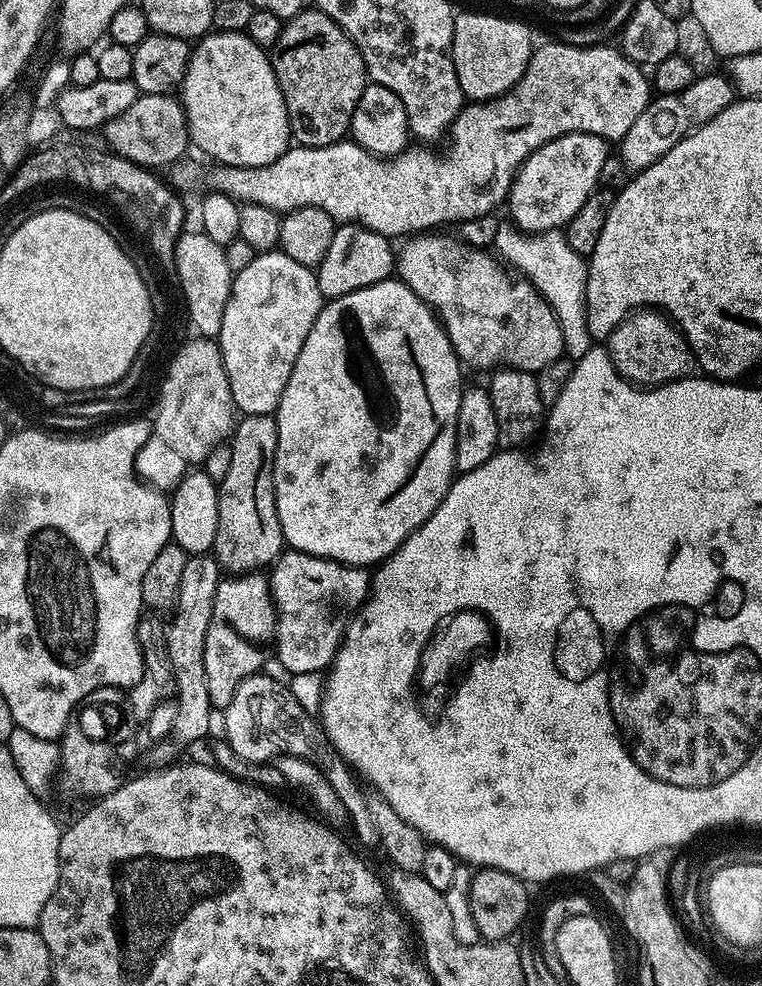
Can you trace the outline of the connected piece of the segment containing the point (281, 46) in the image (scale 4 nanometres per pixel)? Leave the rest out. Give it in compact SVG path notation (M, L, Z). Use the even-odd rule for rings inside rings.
M305 10L285 23L270 59L286 102L292 140L302 148L317 148L345 139L366 83L362 54L352 39L325 12Z

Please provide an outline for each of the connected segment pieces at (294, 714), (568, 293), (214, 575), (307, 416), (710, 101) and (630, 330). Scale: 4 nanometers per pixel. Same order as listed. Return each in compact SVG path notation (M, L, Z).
M263 674L248 676L240 683L238 690L234 690L230 706L222 712L223 735L228 745L236 756L252 766L264 766L283 756L303 757L311 761L333 787L338 805L344 808L345 814L367 817L368 796L360 789L361 781L354 775L353 769L337 756L335 748L327 739L320 738L316 744L312 728L308 725L308 716L300 702L301 697L293 693L287 683L275 681Z
M507 227L500 228L496 232L495 251L499 259L505 265L513 264L520 271L517 273L535 286L540 297L552 307L552 313L562 326L565 353L572 358L586 354L586 350L594 347L594 341L586 322L588 265L585 257L579 256L570 247L563 231L523 234L515 227Z
M189 555L184 573L180 597L174 605L176 617L167 625L167 639L173 676L176 679L175 702L178 706L175 735L184 740L200 740L212 728L214 709L210 702L210 690L206 690L206 666L204 651L206 650L206 630L210 630L210 614L214 610L214 594L218 594L218 586L222 579L222 569L215 555Z
M389 278L378 282L374 286L366 286L362 290L354 290L345 296L337 296L329 299L324 307L320 309L318 318L314 326L310 326L310 334L306 334L306 342L302 342L302 354L298 354L298 362L294 362L294 370L290 370L290 382L286 382L286 390L282 390L282 398L279 406L276 407L275 417L278 426L278 442L276 443L276 457L274 458L274 494L276 495L276 509L278 510L278 522L282 526L284 543L289 549L297 552L309 552L311 556L325 556L328 560L338 560L342 564L353 566L373 566L387 561L388 557L400 547L410 533L418 530L434 514L434 510L442 502L442 498L452 485L454 473L456 472L456 419L458 418L458 406L460 405L460 394L462 383L460 384L460 368L462 361L452 349L450 338L444 332L444 326L440 323L435 312L411 292L399 278Z
M697 75L696 81L686 90L678 94L657 95L638 114L634 126L626 130L626 134L618 141L618 155L626 162L629 173L635 174L643 168L649 168L658 158L662 158L682 138L689 136L701 124L708 124L722 110L726 110L734 102L734 85L727 75L704 76Z
M638 310L628 316L612 331L606 347L620 376L637 386L655 387L685 379L694 366L692 352L679 329L665 315L654 310Z

